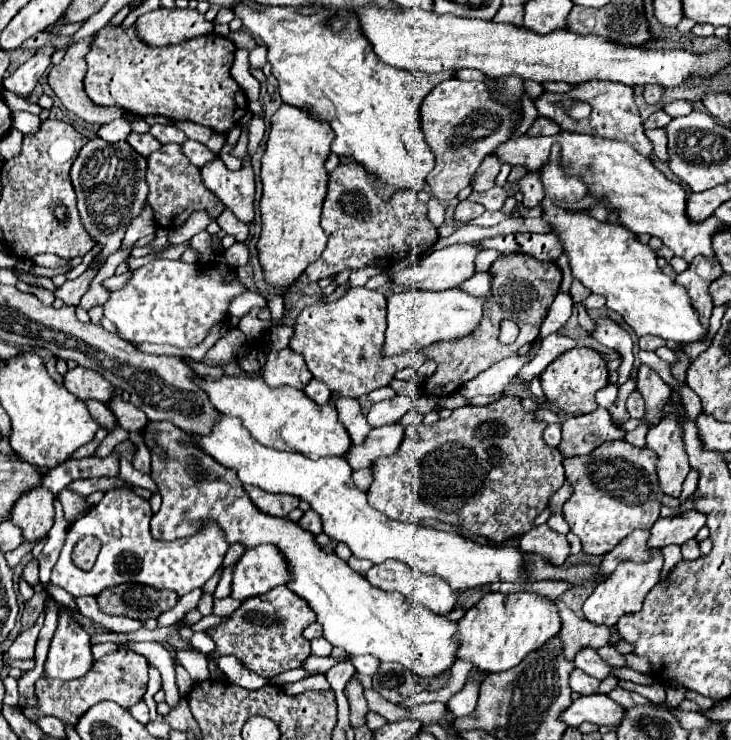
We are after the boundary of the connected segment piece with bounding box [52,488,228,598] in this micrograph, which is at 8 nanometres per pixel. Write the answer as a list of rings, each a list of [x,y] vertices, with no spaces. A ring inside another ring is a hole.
[[[118,488],[112,492],[106,492],[104,498],[96,506],[92,506],[80,520],[76,520],[68,528],[66,544],[52,570],[52,584],[64,588],[74,598],[96,596],[104,588],[112,588],[124,582],[146,584],[156,590],[170,588],[178,592],[178,596],[184,596],[186,592],[194,588],[202,588],[212,578],[212,574],[218,570],[228,550],[228,542],[224,534],[220,532],[220,528],[216,524],[206,524],[204,530],[200,530],[194,536],[164,542],[164,540],[152,538],[150,518],[152,518],[150,502],[140,498],[132,490]],[[84,536],[94,536],[102,542],[98,560],[94,568],[88,572],[80,570],[71,559],[76,542]]]

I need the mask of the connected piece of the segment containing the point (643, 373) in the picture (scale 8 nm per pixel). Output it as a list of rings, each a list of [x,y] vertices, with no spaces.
[[[640,366],[638,370],[638,386],[636,386],[646,402],[646,414],[638,420],[628,420],[622,428],[626,432],[638,428],[640,424],[646,424],[648,428],[656,426],[662,418],[662,410],[664,404],[668,404],[666,400],[670,398],[670,386],[648,366]]]

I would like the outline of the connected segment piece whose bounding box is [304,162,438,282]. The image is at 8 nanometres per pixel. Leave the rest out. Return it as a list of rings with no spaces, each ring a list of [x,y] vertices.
[[[356,162],[340,164],[336,172],[330,172],[328,194],[324,198],[324,208],[322,208],[322,228],[328,236],[328,244],[326,244],[322,256],[314,264],[310,264],[304,270],[304,274],[308,276],[308,280],[318,282],[322,278],[336,278],[344,270],[358,270],[358,268],[366,268],[366,266],[378,266],[378,268],[388,266],[390,268],[404,256],[406,258],[424,256],[438,240],[438,230],[434,230],[426,212],[428,212],[426,204],[422,204],[416,198],[416,194],[408,192],[406,188],[396,192],[396,196],[392,196],[392,200],[388,200],[388,204],[384,204],[384,200],[380,200],[380,196],[376,196],[376,184],[372,184],[372,176],[368,176],[368,172],[364,172],[364,168],[360,168],[360,164],[356,164]]]

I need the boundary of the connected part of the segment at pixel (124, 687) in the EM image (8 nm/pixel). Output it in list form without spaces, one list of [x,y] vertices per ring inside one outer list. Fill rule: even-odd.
[[[124,646],[116,654],[108,654],[94,662],[92,670],[76,680],[61,682],[58,679],[44,678],[36,682],[36,696],[40,704],[36,708],[22,708],[24,716],[30,720],[38,720],[40,716],[56,716],[64,724],[76,724],[76,720],[94,704],[102,700],[112,700],[122,708],[130,708],[140,702],[148,686],[148,660],[142,654],[136,654]]]

